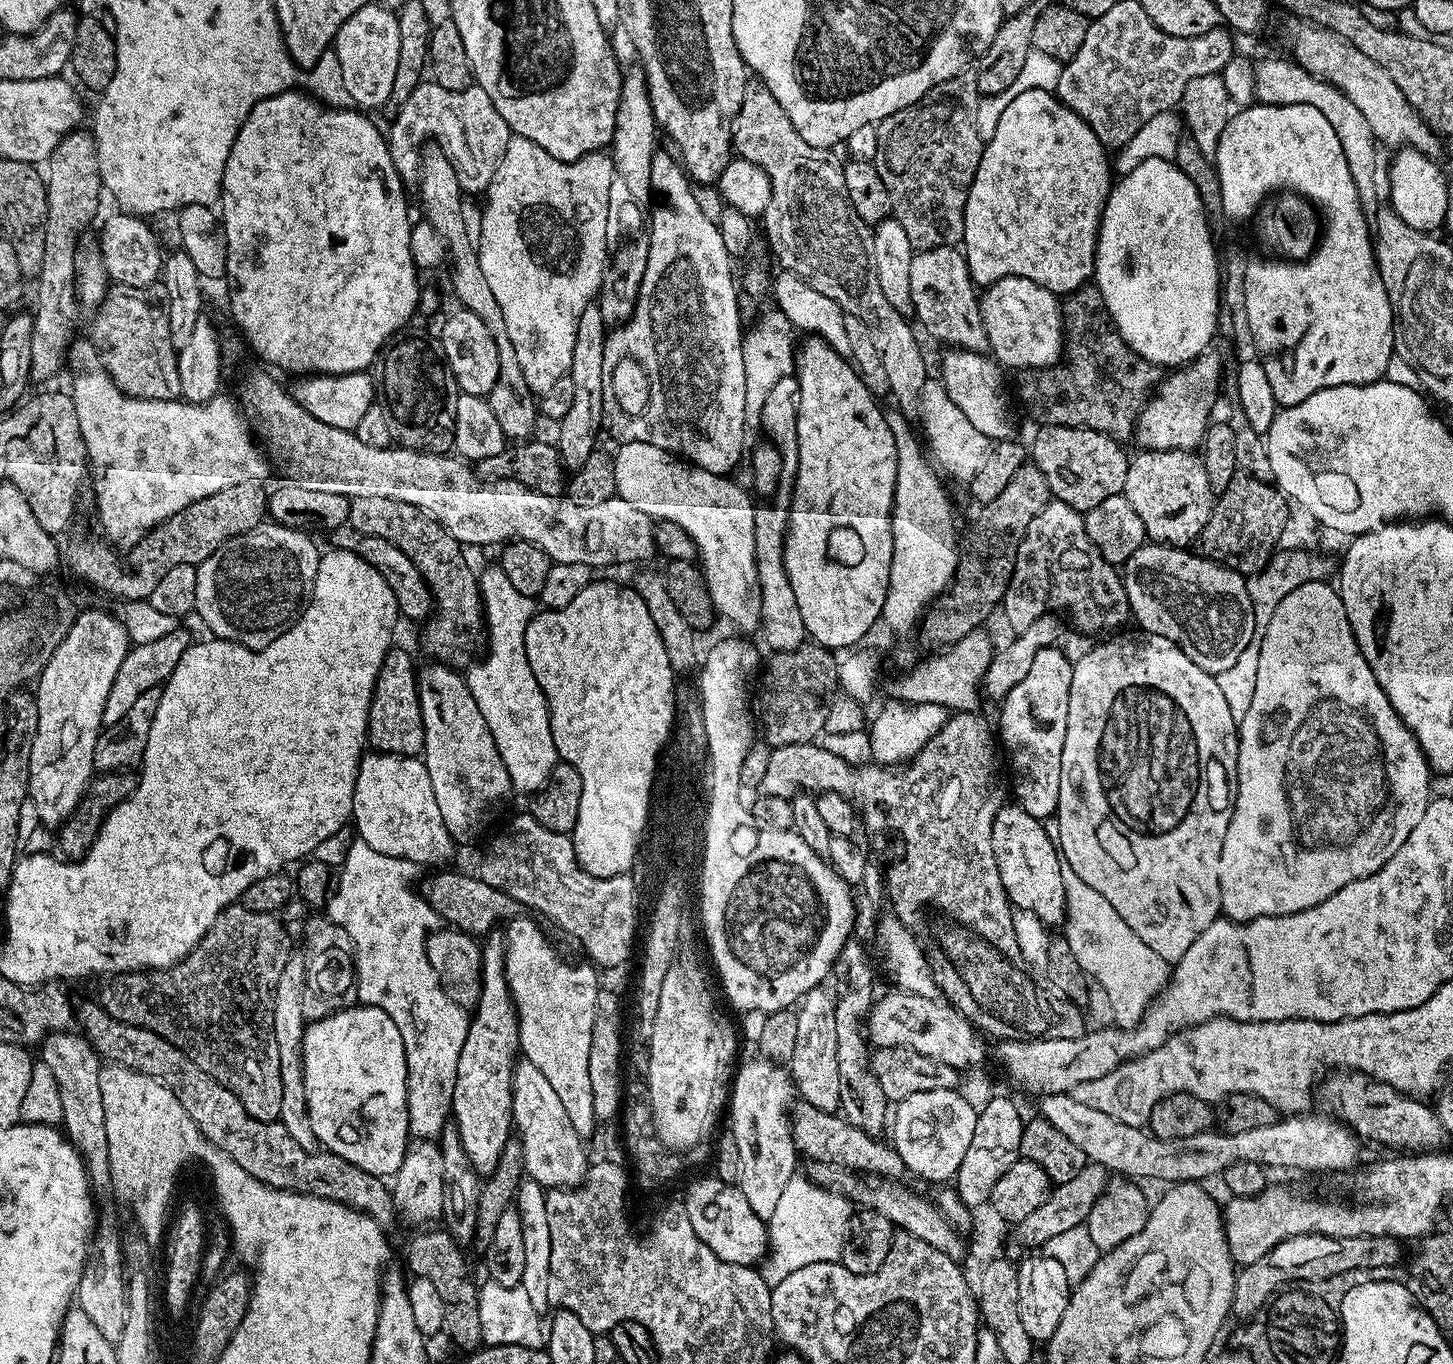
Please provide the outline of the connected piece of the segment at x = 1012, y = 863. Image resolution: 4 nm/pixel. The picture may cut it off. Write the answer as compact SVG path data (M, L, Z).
M1005 803L994 818L992 849L994 858L998 862L1002 886L1006 890L1009 901L1019 911L1037 916L1045 926L1063 925L1068 907L1060 869L1062 856L1058 851L1053 833L1051 831L1048 833L1044 827L1042 821L1026 814L1026 810L1022 810L1019 804Z

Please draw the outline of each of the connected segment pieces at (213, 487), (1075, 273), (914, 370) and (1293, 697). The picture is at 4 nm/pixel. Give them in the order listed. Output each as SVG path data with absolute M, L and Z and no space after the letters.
M87 351L81 354L80 360L88 368L77 374L76 381L70 387L70 395L76 407L80 437L85 440L88 450L90 472L92 476L96 475L96 504L100 507L103 535L109 541L135 541L198 499L217 494L236 483L260 482L267 474L268 464L252 445L248 428L244 425L245 417L235 399L227 400L224 394L217 394L202 404L140 400L137 396L120 392L108 373L97 366L97 353Z
M1037 88L1012 96L1008 100L1006 110L1002 110L1002 118L998 118L998 126L994 126L994 134L985 143L984 153L978 162L978 170L974 174L974 182L966 198L962 251L964 261L968 264L968 272L972 276L972 283L987 286L1007 276L1021 276L1030 278L1046 290L1057 294L1073 292L1083 284L1089 283L1096 270L1096 242L1100 238L1100 215L1104 213L1108 193L1114 183L1113 177L1108 177L1108 168L1110 172L1110 156L1102 141L1096 137L1092 127L1081 116L1074 114L1074 110L1066 107L1057 96Z
M763 82L749 83L746 94L742 98L742 106L736 115L732 131L732 147L735 155L750 164L756 164L770 178L772 193L762 217L764 232L772 243L772 248L780 252L780 260L787 271L806 281L814 290L826 294L847 315L862 318L863 324L870 330L870 339L874 347L882 354L882 366L890 378L888 391L891 399L900 404L915 405L920 399L922 390L930 378L928 364L924 361L924 352L916 341L917 329L907 324L905 313L894 310L882 294L882 286L878 282L878 266L874 263L873 229L854 210L850 202L850 194L846 194L846 178L844 164L835 156L835 151L818 146L810 146L806 138L790 122L786 110L778 106L778 98L770 94Z
M1323 580L1312 581L1287 594L1274 610L1269 625L1266 626L1265 637L1262 638L1254 702L1250 702L1246 718L1238 722L1240 745L1236 771L1236 801L1230 826L1226 826L1226 842L1222 842L1220 859L1220 910L1230 920L1243 922L1263 916L1285 916L1291 912L1310 910L1326 902L1326 898L1330 898L1330 894L1338 894L1342 886L1350 886L1350 882L1366 878L1380 869L1398 850L1398 846L1402 846L1402 842L1410 838L1410 830L1414 830L1414 826L1422 822L1422 814L1426 814L1430 799L1428 760L1412 731L1401 722L1394 706L1390 706L1390 698L1386 698L1382 686L1378 686L1378 678L1374 678L1374 670L1370 670L1354 638L1339 591L1333 585L1331 588L1330 584Z

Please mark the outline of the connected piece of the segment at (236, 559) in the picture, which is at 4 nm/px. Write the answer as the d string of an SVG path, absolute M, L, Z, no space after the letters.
M263 522L256 528L230 537L196 569L195 615L204 619L204 624L212 631L209 633L213 637L232 640L253 650L262 649L274 642L277 633L293 623L294 617L301 611L316 577L316 567L322 552L321 549L316 549L312 539L307 532L275 522Z

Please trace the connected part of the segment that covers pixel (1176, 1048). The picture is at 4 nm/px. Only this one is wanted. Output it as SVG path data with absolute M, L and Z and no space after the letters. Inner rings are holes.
M1185 1028L1169 1038L1166 1042L1168 1048L1158 1046L1158 1050L1138 1056L1135 1060L1128 1060L1102 1078L1082 1082L1070 1094L1075 1100L1082 1102L1082 1106L1094 1106L1094 1110L1102 1110L1102 1114L1110 1114L1110 1118L1118 1118L1118 1122L1126 1122L1135 1128L1144 1128L1154 1106L1158 1106L1162 1098L1175 1092L1194 1094L1209 1102L1223 1101L1232 1091L1220 1088L1220 1078L1208 1080L1196 1068L1196 1054L1192 1052L1192 1048L1188 1048L1188 1040L1192 1040L1192 1028Z

